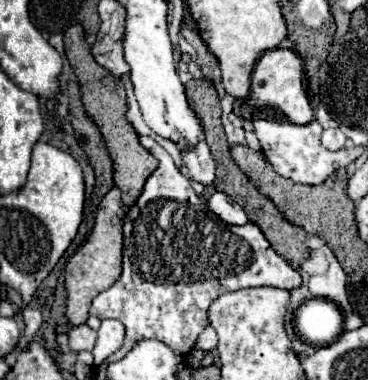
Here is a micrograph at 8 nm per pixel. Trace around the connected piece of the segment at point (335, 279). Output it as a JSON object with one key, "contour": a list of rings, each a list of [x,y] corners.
{"contour":[[[324,248],[324,254],[328,258],[328,272],[312,274],[308,280],[308,290],[316,298],[328,298],[328,300],[336,302],[342,308],[342,312],[346,316],[350,316],[352,306],[350,306],[348,296],[346,296],[346,274],[340,268],[336,256],[328,248]]]}

